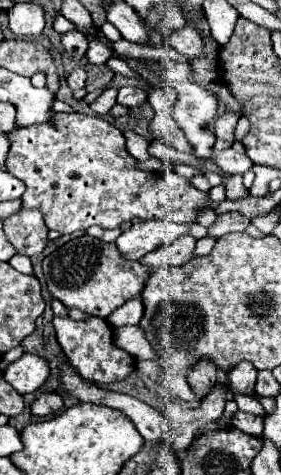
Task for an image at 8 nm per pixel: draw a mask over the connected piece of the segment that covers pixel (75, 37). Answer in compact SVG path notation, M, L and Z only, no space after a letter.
M73 29L73 31L67 31L67 33L61 35L61 47L79 65L85 59L89 43L87 43L87 37L81 31Z

